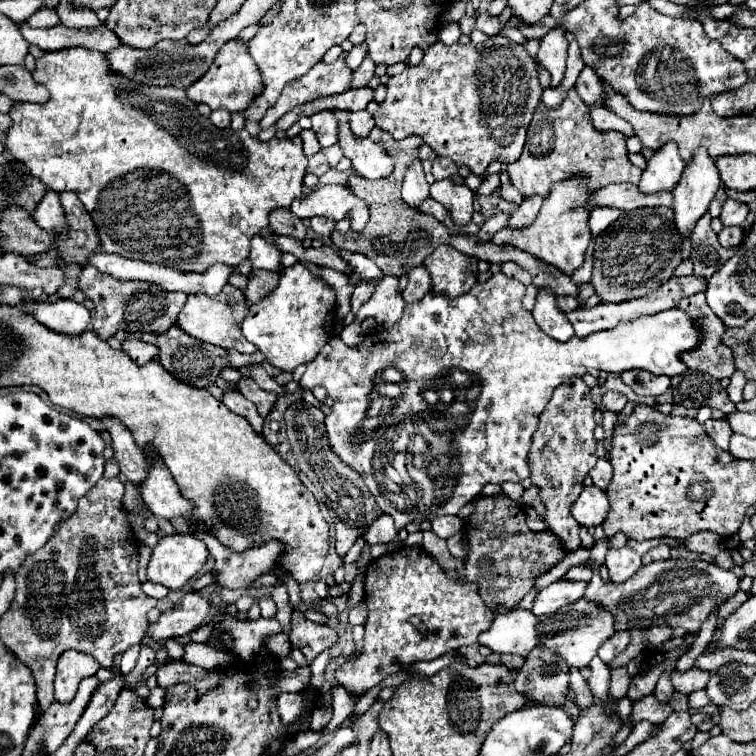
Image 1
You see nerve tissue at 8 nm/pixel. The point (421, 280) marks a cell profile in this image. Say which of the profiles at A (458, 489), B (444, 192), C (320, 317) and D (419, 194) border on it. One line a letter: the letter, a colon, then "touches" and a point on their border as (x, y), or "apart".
A: touches (419, 298)
B: apart
C: apart
D: apart

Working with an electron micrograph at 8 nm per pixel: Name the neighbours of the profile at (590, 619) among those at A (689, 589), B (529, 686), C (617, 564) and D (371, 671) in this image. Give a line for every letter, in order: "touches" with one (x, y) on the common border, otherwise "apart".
A: touches (602, 610)
B: touches (552, 652)
C: apart
D: touches (486, 629)

